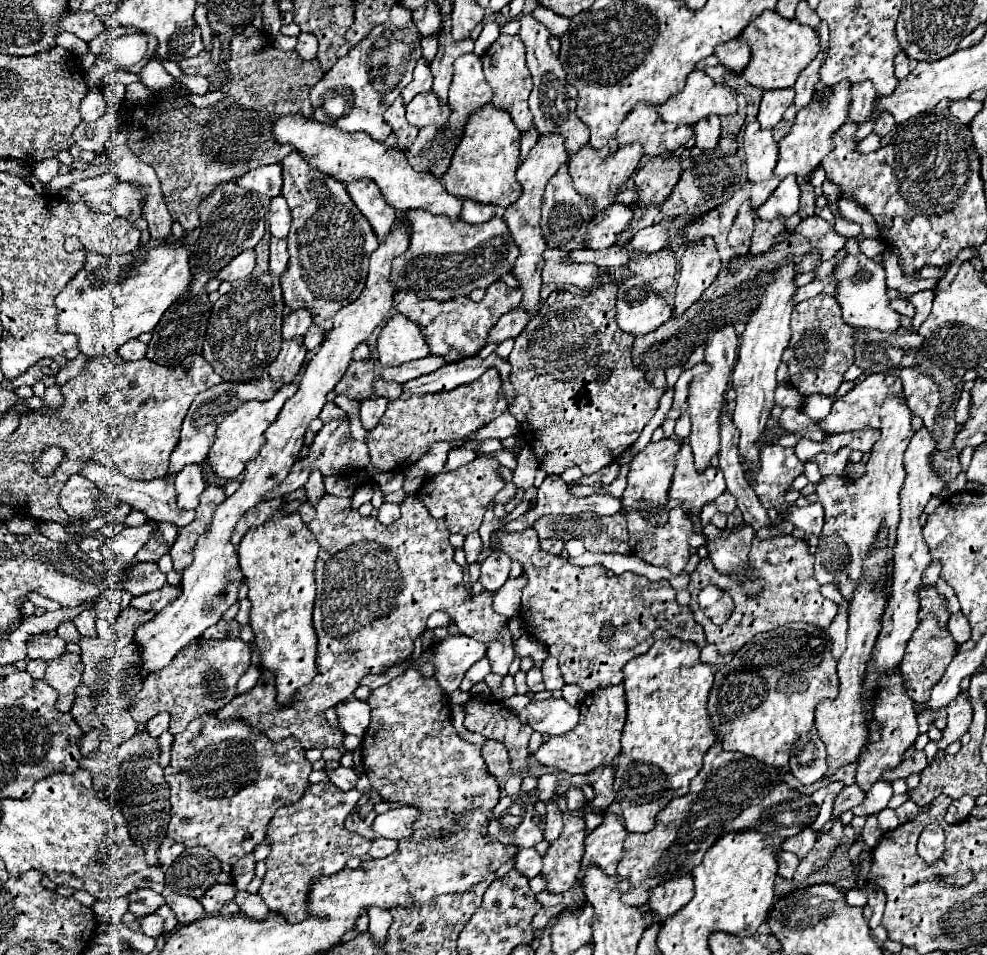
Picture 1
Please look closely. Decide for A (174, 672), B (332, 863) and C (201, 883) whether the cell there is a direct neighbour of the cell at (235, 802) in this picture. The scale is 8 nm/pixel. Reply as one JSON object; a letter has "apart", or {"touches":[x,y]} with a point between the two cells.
{"A":{"touches":[193,718]},"B":{"touches":[282,807]},"C":{"touches":[207,848]}}

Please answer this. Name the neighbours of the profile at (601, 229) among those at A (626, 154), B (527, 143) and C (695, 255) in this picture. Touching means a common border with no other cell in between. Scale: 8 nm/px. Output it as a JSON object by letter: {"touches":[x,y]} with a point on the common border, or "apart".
{"A":{"touches":[602,213]},"B":"apart","C":"apart"}

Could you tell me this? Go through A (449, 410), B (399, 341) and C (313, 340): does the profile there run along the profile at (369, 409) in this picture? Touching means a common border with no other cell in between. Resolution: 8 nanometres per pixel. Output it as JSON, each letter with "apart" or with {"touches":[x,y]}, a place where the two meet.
{"A":{"touches":[379,418]},"B":"apart","C":"apart"}

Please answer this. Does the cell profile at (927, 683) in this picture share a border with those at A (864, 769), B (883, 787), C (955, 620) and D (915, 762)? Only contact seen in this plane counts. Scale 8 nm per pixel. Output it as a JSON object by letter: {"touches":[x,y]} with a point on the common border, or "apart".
{"A":{"touches":[904,687]},"B":"apart","C":{"touches":[952,636]},"D":"apart"}

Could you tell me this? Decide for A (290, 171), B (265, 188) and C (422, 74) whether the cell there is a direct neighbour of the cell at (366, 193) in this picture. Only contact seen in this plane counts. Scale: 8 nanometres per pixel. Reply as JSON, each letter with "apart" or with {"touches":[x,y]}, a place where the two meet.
{"A":{"touches":[361,212]},"B":"apart","C":"apart"}

